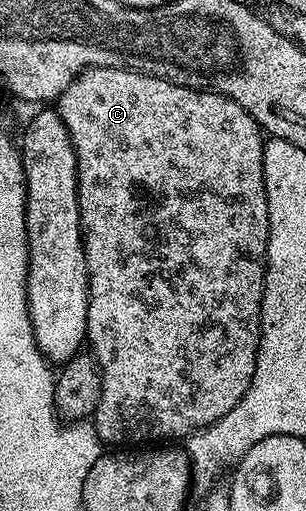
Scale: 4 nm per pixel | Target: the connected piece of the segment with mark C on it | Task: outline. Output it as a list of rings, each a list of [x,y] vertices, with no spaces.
[[[92,66],[90,70],[84,70],[55,99],[55,109],[63,122],[67,124],[67,132],[71,136],[71,144],[75,148],[75,156],[77,157],[77,195],[79,196],[79,212],[81,213],[81,239],[85,241],[85,259],[89,273],[89,303],[87,304],[85,333],[88,349],[101,369],[101,399],[99,400],[99,408],[93,413],[91,419],[93,427],[97,429],[97,435],[100,436],[102,443],[109,445],[110,442],[110,447],[113,448],[133,448],[138,444],[165,444],[170,440],[188,439],[189,435],[195,431],[202,430],[205,426],[210,426],[211,423],[227,416],[227,412],[231,412],[235,408],[235,404],[239,404],[239,400],[243,400],[255,372],[255,360],[261,339],[261,297],[265,287],[265,253],[269,243],[269,213],[267,212],[265,173],[263,172],[263,152],[265,151],[266,139],[263,137],[261,125],[238,102],[231,100],[226,94],[217,94],[214,90],[196,90],[190,86],[180,86],[165,78],[138,74],[136,70],[125,70],[122,66]]]

